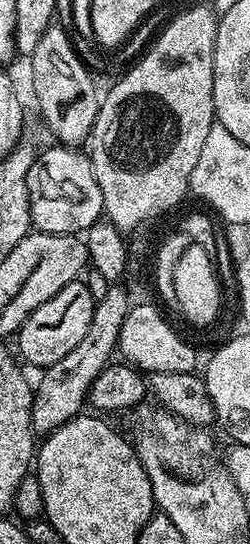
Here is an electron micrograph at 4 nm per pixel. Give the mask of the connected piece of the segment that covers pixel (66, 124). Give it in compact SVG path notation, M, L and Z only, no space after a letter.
M51 24L43 31L43 39L39 39L39 47L33 52L33 93L37 96L46 127L57 136L54 138L62 145L81 147L88 142L96 121L99 93L97 95L93 77L89 74L92 72L71 47L69 33L61 30L59 25Z

